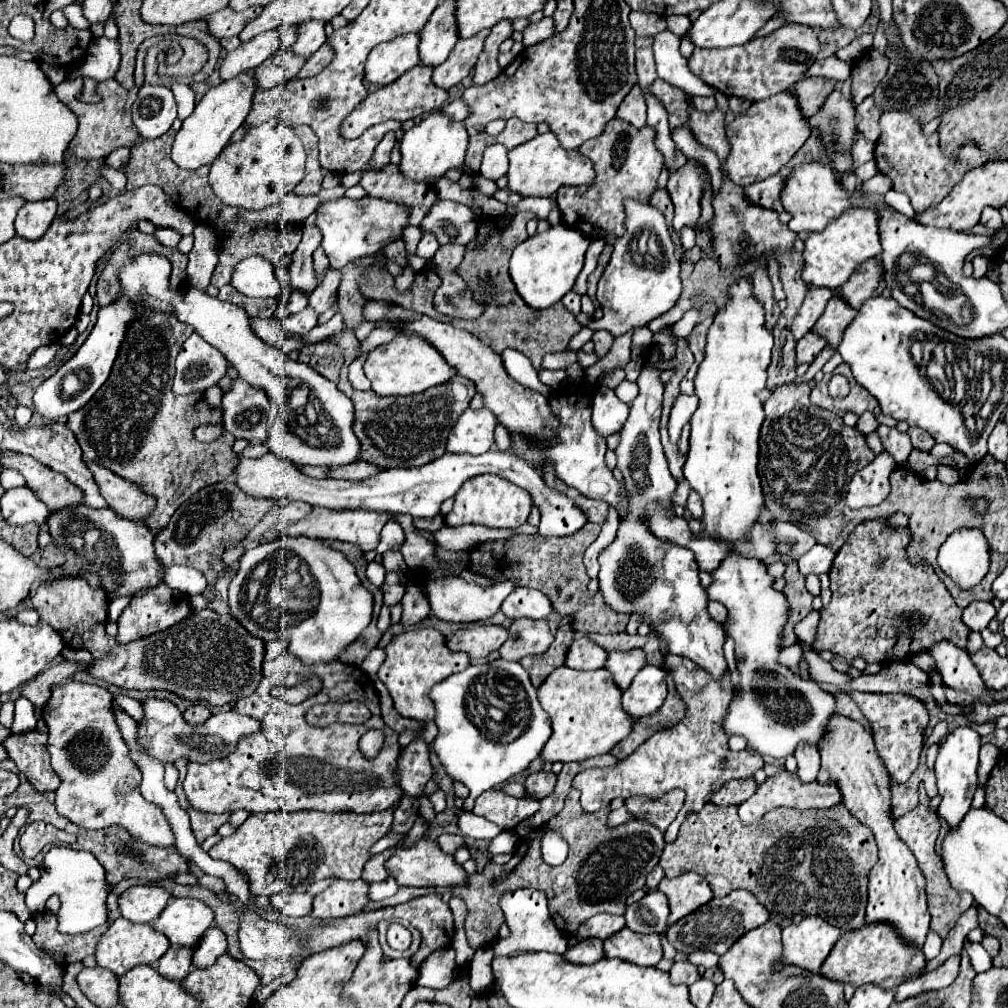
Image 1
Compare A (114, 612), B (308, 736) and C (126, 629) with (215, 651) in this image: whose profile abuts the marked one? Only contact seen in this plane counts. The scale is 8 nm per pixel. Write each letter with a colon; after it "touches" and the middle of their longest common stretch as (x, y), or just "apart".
A: touches (107, 610)
B: touches (256, 687)
C: touches (152, 634)

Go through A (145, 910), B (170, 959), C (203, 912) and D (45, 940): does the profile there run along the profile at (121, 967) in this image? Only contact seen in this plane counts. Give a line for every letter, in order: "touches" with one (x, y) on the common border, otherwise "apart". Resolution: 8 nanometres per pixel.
A: touches (134, 921)
B: touches (162, 955)
C: touches (161, 934)
D: touches (100, 936)

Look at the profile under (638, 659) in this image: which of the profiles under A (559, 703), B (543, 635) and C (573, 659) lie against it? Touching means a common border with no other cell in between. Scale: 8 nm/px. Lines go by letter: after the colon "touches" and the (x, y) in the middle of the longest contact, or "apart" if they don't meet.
A: touches (612, 679)
B: apart
C: touches (606, 659)

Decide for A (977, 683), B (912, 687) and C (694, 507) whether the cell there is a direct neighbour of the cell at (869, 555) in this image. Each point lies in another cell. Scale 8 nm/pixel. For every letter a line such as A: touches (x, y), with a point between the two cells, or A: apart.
A: touches (950, 642)
B: touches (895, 663)
C: apart

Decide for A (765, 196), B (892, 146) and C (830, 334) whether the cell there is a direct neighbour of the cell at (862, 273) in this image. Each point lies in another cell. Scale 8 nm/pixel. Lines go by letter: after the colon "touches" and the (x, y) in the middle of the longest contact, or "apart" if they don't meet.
A: apart
B: apart
C: touches (845, 301)

